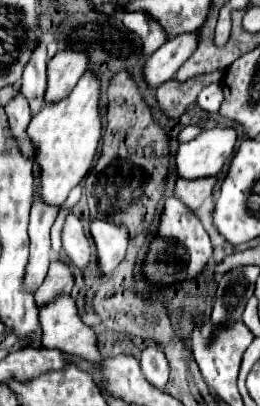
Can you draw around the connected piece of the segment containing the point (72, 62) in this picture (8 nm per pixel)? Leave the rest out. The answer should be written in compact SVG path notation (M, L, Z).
M77 49L59 51L47 65L45 101L59 101L71 93L89 67L89 55Z

